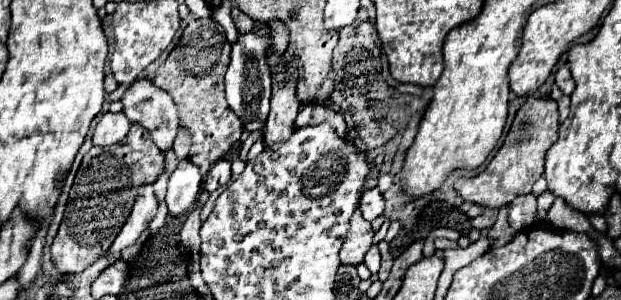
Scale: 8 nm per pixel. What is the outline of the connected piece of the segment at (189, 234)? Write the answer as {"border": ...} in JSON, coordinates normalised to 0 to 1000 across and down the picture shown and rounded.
{"border":[[[324,640],[314,693],[304,707],[295,760],[291,760],[291,813],[308,833],[308,840],[320,840],[320,820],[324,820],[324,793],[320,793],[320,760],[324,760],[324,727],[320,727],[320,707],[324,693],[330,687],[337,660],[337,640]]]}

